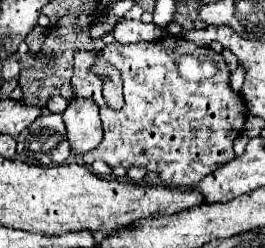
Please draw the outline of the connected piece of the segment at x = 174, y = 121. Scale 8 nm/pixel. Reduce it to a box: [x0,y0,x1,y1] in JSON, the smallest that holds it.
[72,36,246,188]

